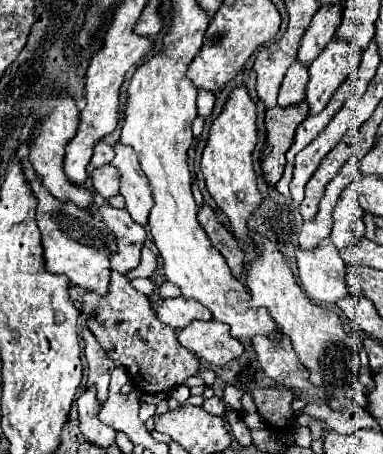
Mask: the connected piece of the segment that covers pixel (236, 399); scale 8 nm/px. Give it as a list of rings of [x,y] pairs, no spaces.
[[[228,384],[228,386],[224,388],[222,396],[224,396],[224,402],[226,402],[230,408],[234,408],[234,410],[242,410],[242,404],[240,404],[242,390],[240,390],[240,388],[236,388],[236,386],[230,386],[230,384]]]

